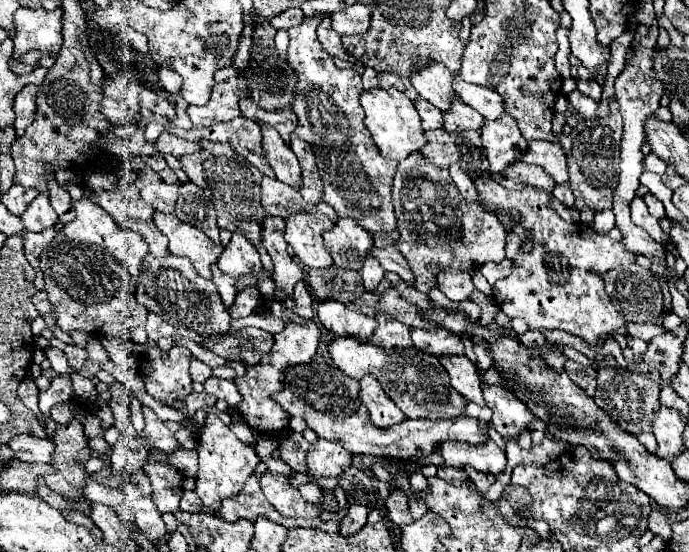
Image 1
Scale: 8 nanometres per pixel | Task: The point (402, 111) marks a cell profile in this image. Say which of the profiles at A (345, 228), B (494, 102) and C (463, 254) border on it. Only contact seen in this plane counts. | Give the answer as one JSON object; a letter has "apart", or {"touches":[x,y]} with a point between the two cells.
{"A":"apart","B":"apart","C":{"touches":[407,155]}}

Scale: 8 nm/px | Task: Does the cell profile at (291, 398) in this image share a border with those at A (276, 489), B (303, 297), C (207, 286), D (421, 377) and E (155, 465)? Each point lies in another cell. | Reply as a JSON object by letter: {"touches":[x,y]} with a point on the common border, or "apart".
{"A":"apart","B":"apart","C":"apart","D":{"touches":[337,366]},"E":"apart"}

